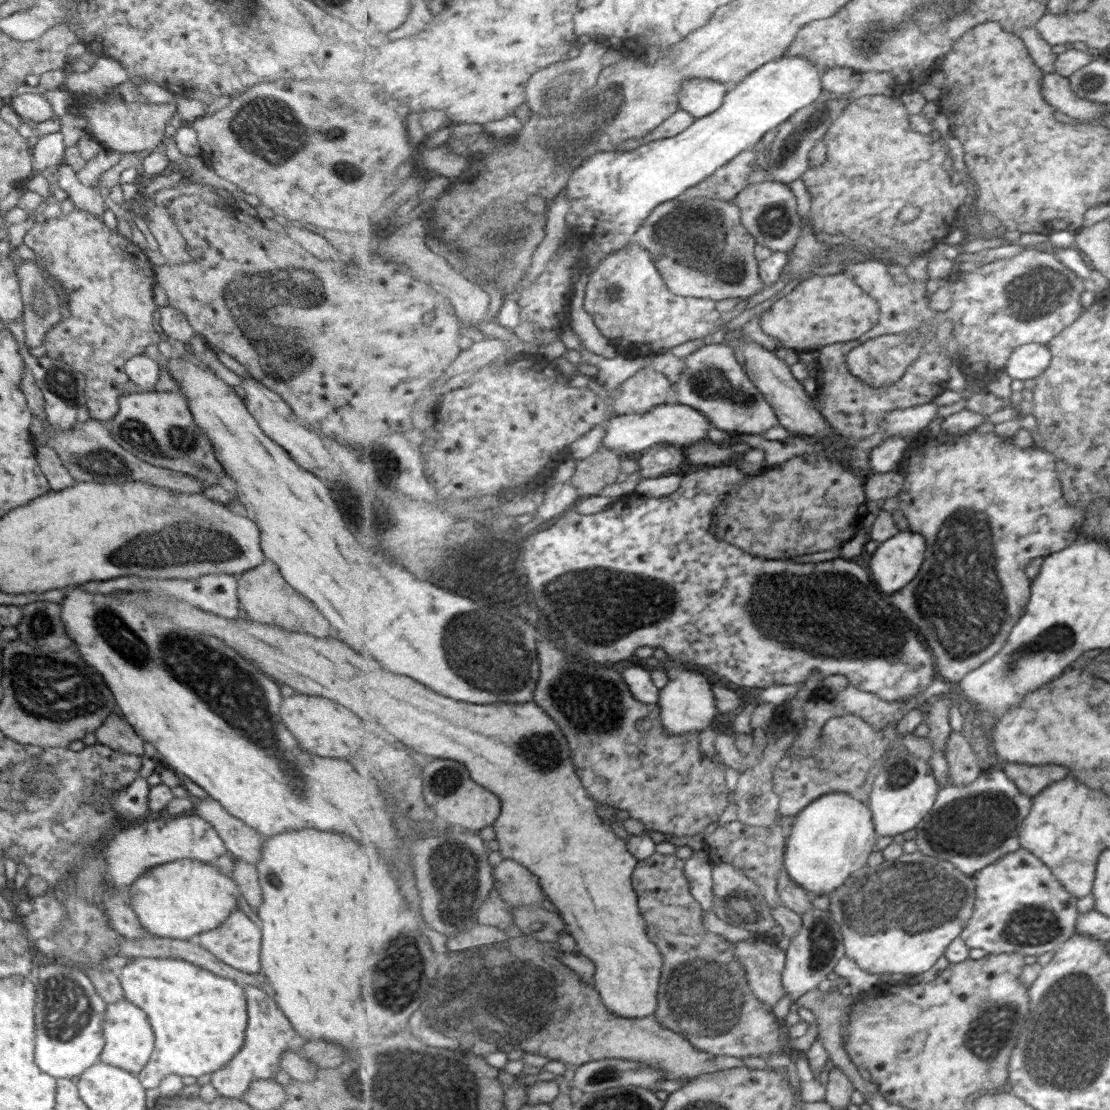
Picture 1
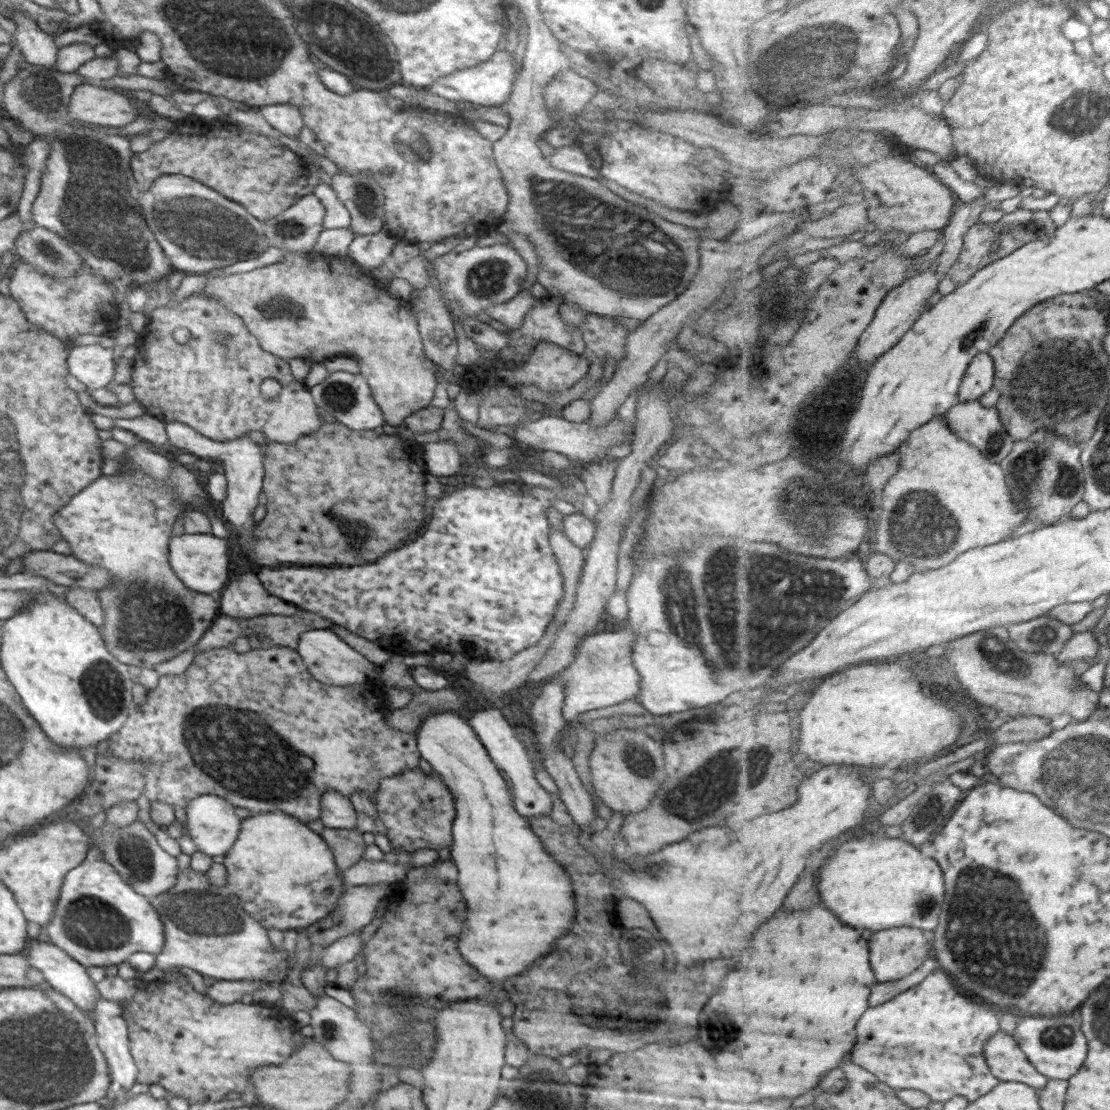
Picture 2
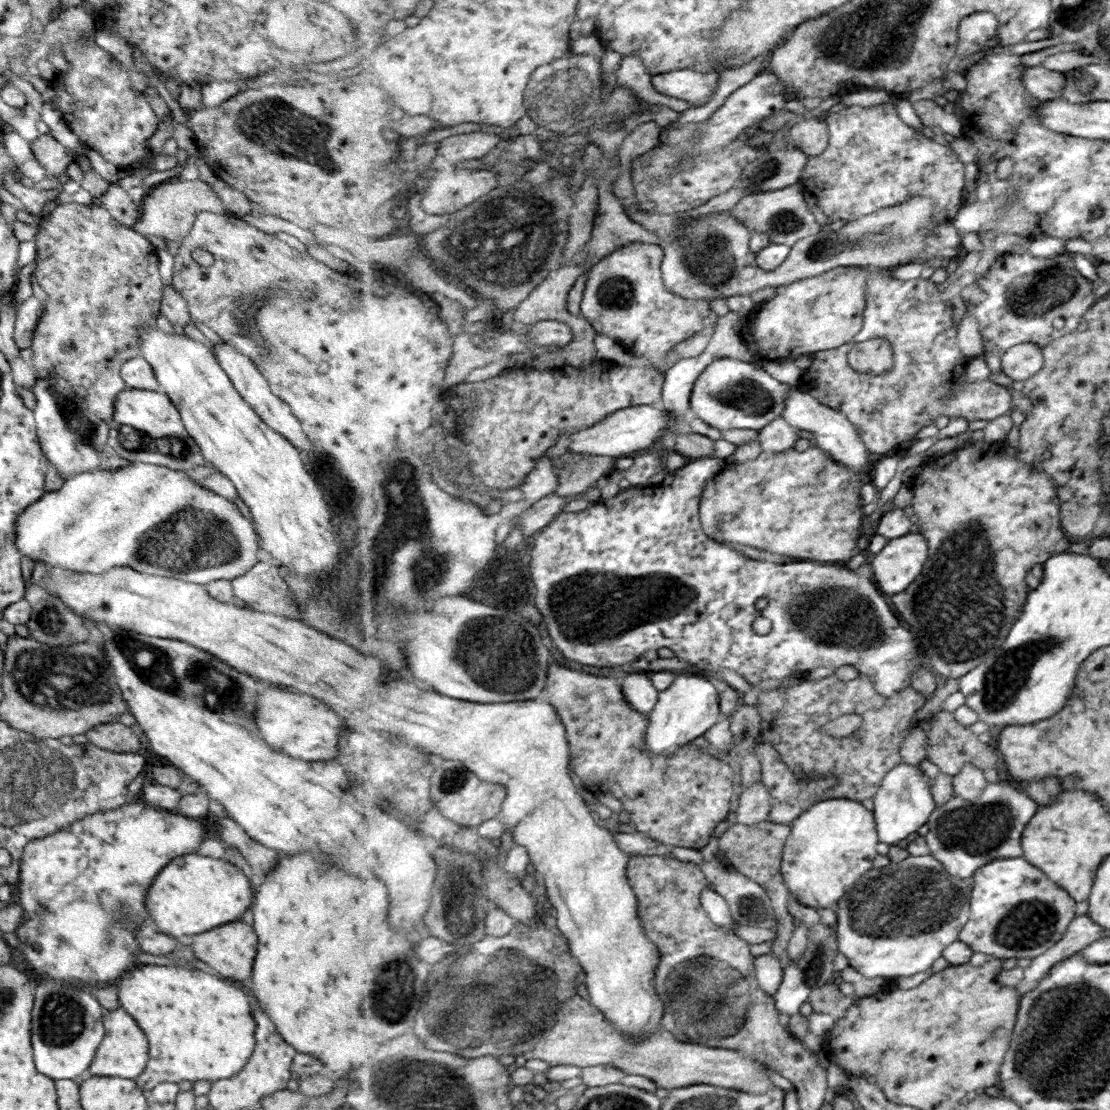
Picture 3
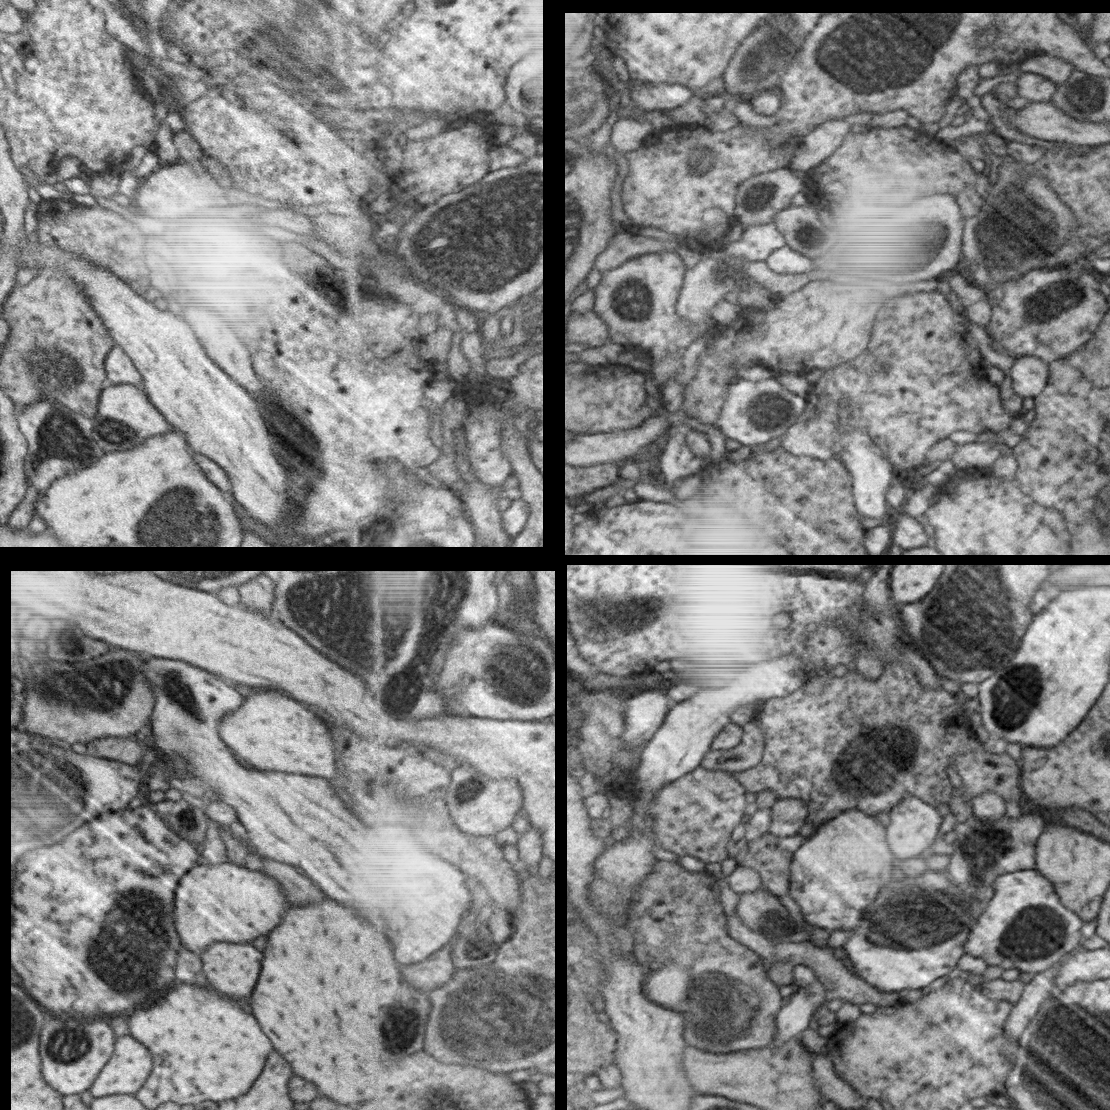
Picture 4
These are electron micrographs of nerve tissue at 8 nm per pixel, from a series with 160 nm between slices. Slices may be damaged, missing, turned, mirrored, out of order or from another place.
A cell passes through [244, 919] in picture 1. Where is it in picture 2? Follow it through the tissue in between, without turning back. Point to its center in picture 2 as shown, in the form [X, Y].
[896, 953]

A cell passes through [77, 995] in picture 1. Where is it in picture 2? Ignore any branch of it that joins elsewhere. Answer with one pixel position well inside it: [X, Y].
[1055, 1046]

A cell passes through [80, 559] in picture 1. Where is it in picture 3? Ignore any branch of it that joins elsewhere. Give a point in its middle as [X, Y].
[154, 519]

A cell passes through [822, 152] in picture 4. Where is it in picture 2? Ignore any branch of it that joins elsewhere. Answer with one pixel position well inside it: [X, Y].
[283, 119]

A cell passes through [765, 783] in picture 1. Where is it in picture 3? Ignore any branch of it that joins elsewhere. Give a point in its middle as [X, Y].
[756, 806]

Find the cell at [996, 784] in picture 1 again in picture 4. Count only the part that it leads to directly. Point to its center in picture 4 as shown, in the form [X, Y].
[984, 851]

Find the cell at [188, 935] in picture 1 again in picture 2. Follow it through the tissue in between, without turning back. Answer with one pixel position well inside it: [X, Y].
[883, 884]

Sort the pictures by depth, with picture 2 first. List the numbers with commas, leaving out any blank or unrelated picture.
2, 4, 3, 1

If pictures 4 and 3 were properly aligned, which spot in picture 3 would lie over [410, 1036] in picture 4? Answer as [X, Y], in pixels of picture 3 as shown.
[399, 1021]

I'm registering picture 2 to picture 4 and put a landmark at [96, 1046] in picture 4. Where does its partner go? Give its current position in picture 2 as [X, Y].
[1024, 1031]

